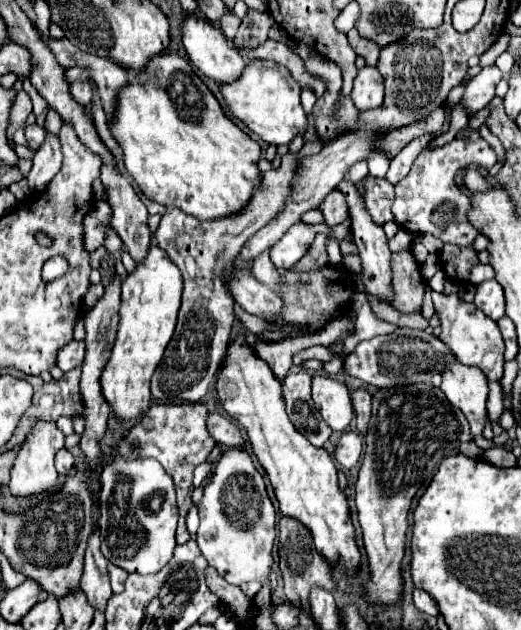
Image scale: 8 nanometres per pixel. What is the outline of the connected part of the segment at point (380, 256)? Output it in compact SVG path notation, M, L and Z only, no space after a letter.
M344 180L342 184L338 184L338 190L346 196L348 208L350 208L350 216L352 216L352 236L358 244L360 250L360 258L362 258L362 278L364 284L368 288L368 292L372 292L374 296L378 296L380 300L388 300L392 296L390 292L390 250L388 250L388 238L382 230L380 224L376 224L370 216L370 212L366 210L366 202L364 196L358 192L356 184L350 180Z

